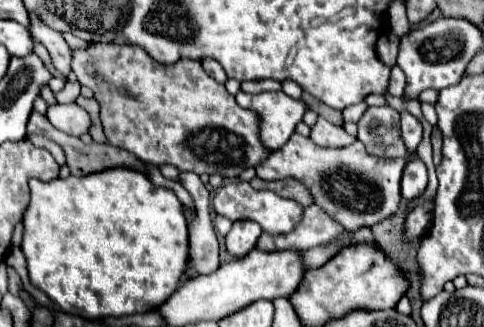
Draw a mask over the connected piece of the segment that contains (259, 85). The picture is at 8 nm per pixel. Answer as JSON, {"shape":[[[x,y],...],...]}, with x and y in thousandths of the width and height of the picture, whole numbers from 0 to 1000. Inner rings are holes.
{"shape":[[[521,245],[521,251],[500,251],[500,275],[529,287],[529,281],[545,281],[545,275],[579,275],[579,251],[570,245]]]}

